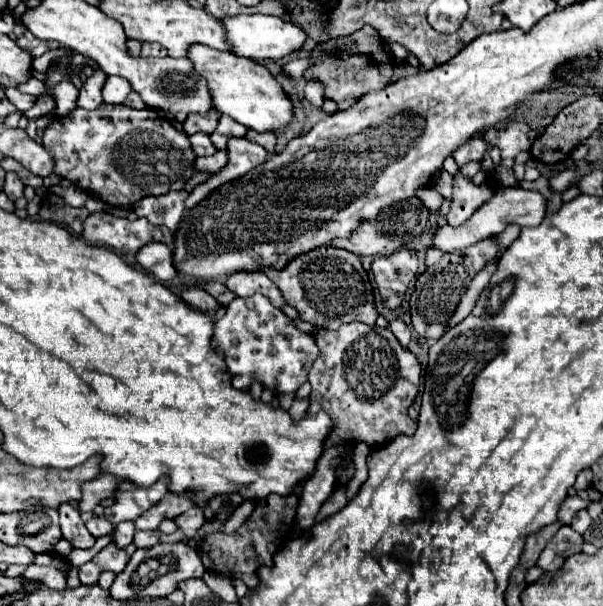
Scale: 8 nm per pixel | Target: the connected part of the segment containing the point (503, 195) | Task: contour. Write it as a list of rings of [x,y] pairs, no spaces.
[[[503,187],[491,197],[491,201],[481,205],[481,209],[477,209],[477,213],[469,221],[465,221],[463,225],[459,225],[459,227],[445,225],[445,227],[437,229],[433,247],[447,253],[447,251],[465,249],[465,247],[475,245],[487,237],[495,237],[495,235],[503,233],[507,225],[519,225],[521,229],[523,227],[537,227],[545,217],[545,207],[547,207],[547,199],[537,191],[525,191],[521,187]]]

